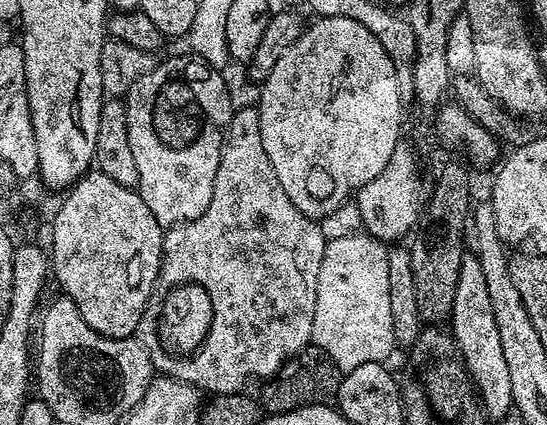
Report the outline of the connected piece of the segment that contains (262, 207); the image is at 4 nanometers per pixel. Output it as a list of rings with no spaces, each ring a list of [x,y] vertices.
[[[256,106],[245,107],[234,110],[233,118],[229,120],[229,126],[225,128],[225,146],[221,148],[221,160],[219,161],[219,173],[215,177],[215,189],[211,197],[211,205],[207,205],[207,209],[199,217],[195,217],[195,221],[187,221],[182,223],[180,227],[171,227],[164,232],[164,239],[207,239],[209,245],[213,245],[213,251],[221,253],[223,259],[223,251],[225,251],[225,259],[229,259],[233,263],[233,279],[229,277],[229,281],[221,281],[217,277],[207,275],[205,279],[193,279],[193,297],[207,297],[209,301],[209,323],[207,329],[203,333],[203,337],[193,345],[193,347],[179,347],[177,343],[167,339],[167,331],[165,331],[165,313],[159,319],[151,319],[146,311],[143,313],[141,320],[143,325],[137,326],[137,331],[147,331],[147,353],[153,362],[154,372],[162,375],[170,375],[172,379],[178,379],[184,383],[190,383],[193,387],[200,387],[204,392],[213,395],[230,395],[236,391],[245,391],[248,379],[258,379],[264,381],[276,375],[278,369],[284,365],[288,359],[299,354],[310,346],[312,337],[312,326],[314,324],[315,297],[316,286],[319,280],[319,269],[323,262],[324,247],[327,240],[321,232],[320,222],[316,219],[308,219],[306,215],[295,207],[295,201],[291,201],[291,197],[287,197],[287,193],[283,193],[283,185],[279,185],[279,177],[275,177],[275,169],[271,169],[271,161],[267,157],[267,149],[263,149],[263,137],[261,136],[261,113]]]

